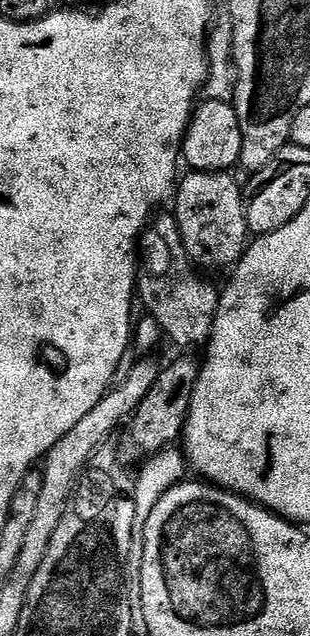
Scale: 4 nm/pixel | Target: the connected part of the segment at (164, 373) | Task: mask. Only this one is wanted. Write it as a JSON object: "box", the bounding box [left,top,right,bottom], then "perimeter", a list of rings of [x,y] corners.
{"box":[119,359,199,461],"perimeter":[[[177,359],[166,367],[164,364],[158,370],[155,385],[151,385],[147,397],[143,397],[143,401],[137,406],[137,410],[133,412],[124,428],[125,436],[121,439],[121,447],[119,446],[122,460],[144,461],[150,455],[161,451],[164,447],[176,444],[182,438],[198,374],[199,363],[198,360],[193,359]]]}

